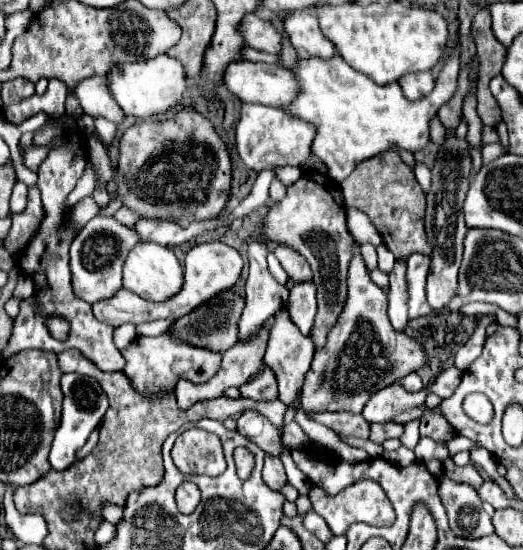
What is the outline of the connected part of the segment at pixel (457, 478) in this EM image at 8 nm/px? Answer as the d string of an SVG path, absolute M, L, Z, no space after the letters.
M446 458L444 460L444 476L448 476L454 482L466 482L466 484L470 484L476 490L484 482L482 476L478 474L478 470L472 464L468 464L468 466L456 466L452 458Z

